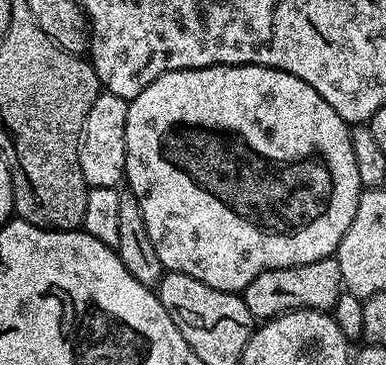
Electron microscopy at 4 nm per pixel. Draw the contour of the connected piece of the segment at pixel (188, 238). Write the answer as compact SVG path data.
M216 64L206 68L184 68L178 72L164 72L151 86L147 86L134 100L129 101L125 127L125 179L128 191L143 210L147 235L159 254L162 269L187 274L215 290L244 293L245 288L259 274L276 268L303 266L307 262L328 260L336 253L343 234L355 218L362 194L359 174L355 167L355 150L351 150L350 125L303 78L287 74L278 68L258 64Z

